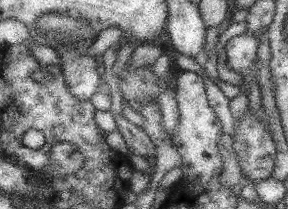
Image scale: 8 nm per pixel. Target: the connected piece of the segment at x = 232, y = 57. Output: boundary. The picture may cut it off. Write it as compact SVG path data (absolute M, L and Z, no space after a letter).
M244 32L241 35L229 39L225 45L227 53L227 67L238 71L238 74L246 69L250 69L252 61L257 59L256 49L258 49L259 39Z

